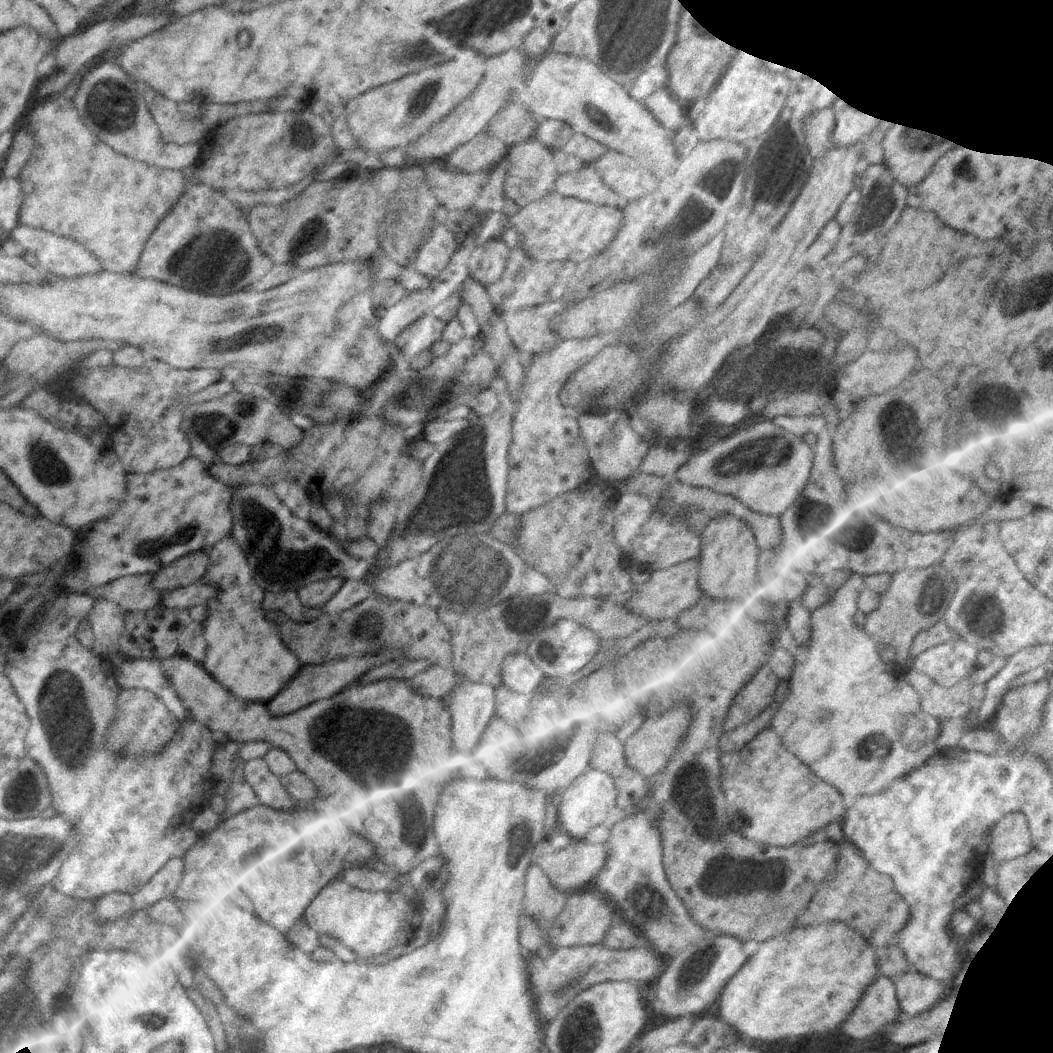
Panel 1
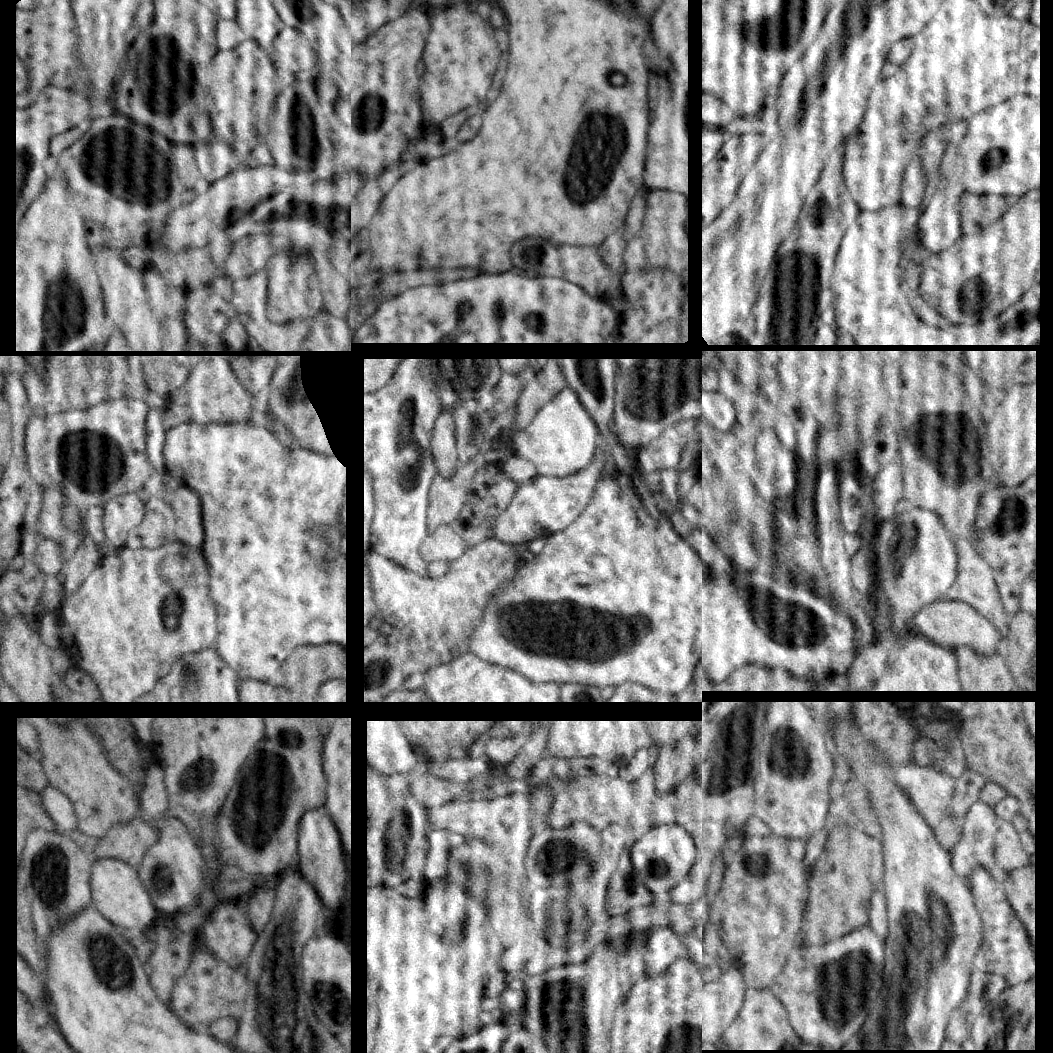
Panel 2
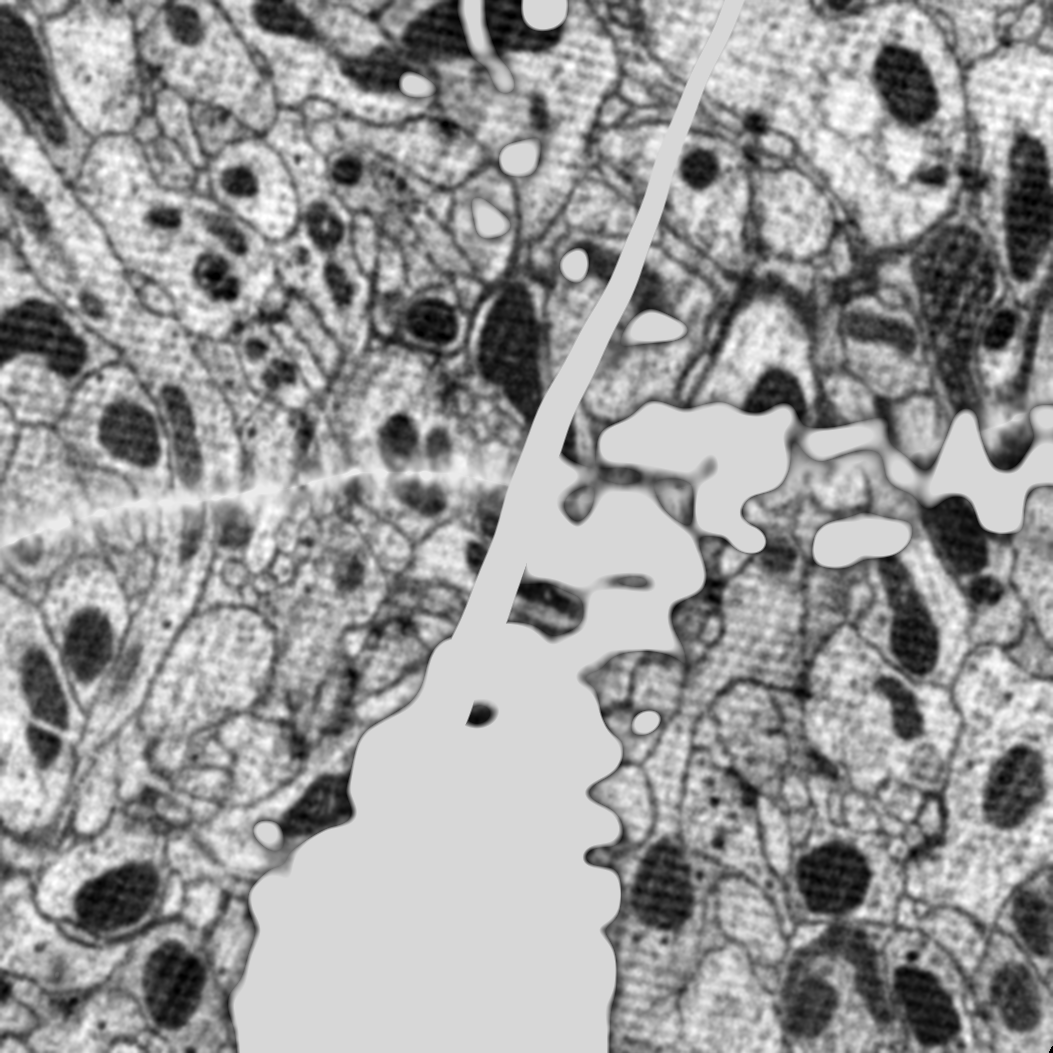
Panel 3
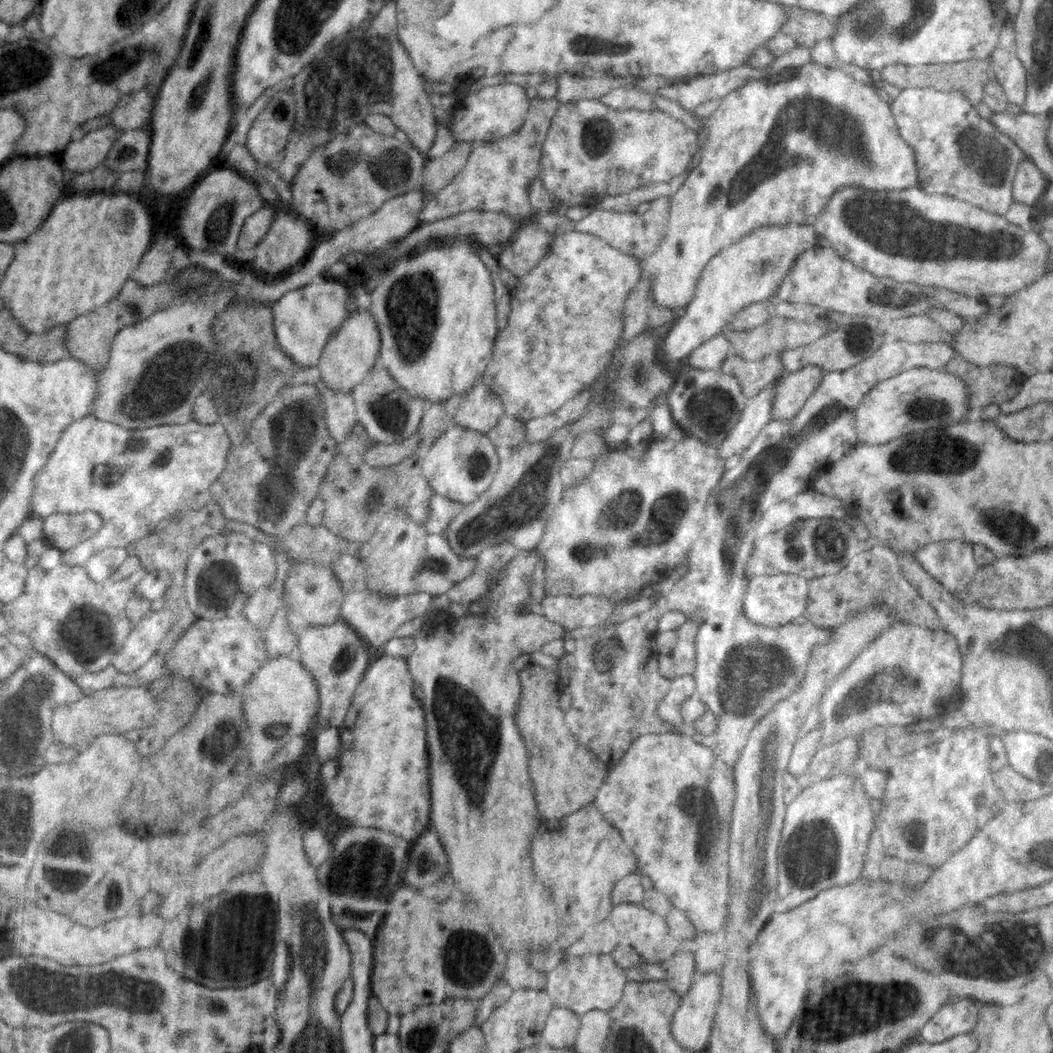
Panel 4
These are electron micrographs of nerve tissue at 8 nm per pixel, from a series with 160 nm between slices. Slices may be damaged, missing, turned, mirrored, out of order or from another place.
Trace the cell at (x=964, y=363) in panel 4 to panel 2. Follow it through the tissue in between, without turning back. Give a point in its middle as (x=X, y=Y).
(x=975, y=212)

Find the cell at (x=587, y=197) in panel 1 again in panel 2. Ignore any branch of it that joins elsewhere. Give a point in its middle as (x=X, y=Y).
(x=281, y=340)

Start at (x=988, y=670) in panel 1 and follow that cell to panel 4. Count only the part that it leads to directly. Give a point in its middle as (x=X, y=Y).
(x=64, y=531)

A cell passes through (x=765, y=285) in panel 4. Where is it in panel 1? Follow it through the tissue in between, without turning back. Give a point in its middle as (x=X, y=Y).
(x=246, y=651)

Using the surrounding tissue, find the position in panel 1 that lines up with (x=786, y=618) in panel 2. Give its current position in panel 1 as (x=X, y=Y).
(x=668, y=376)

